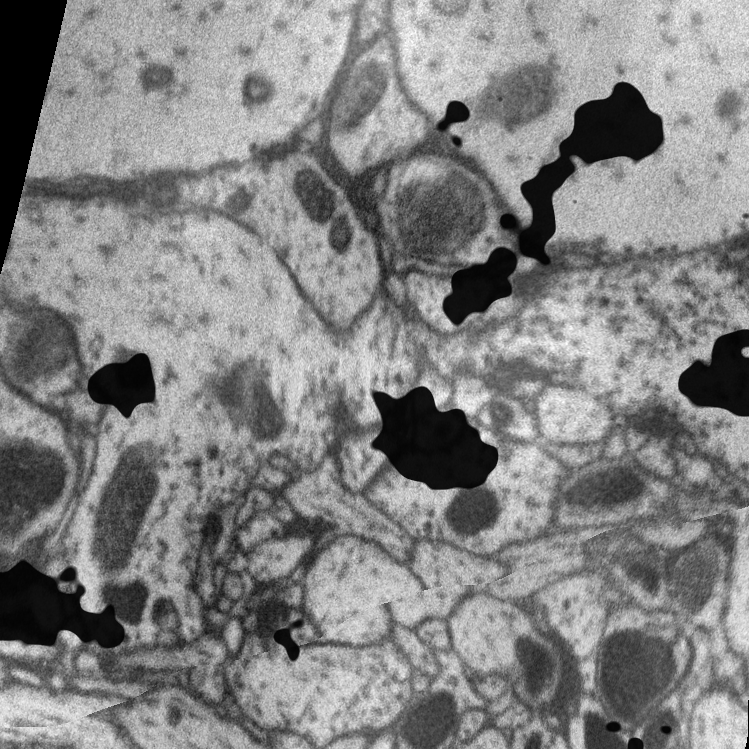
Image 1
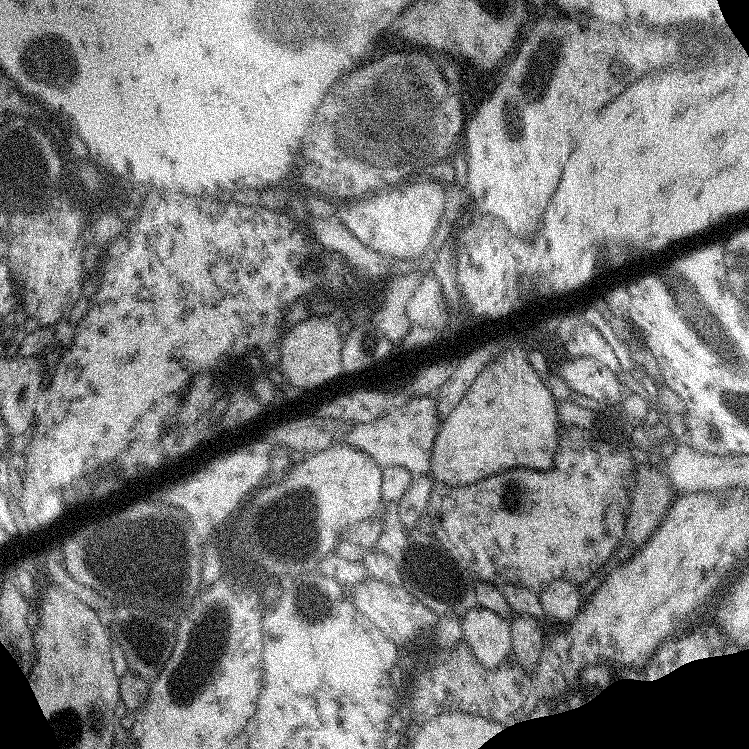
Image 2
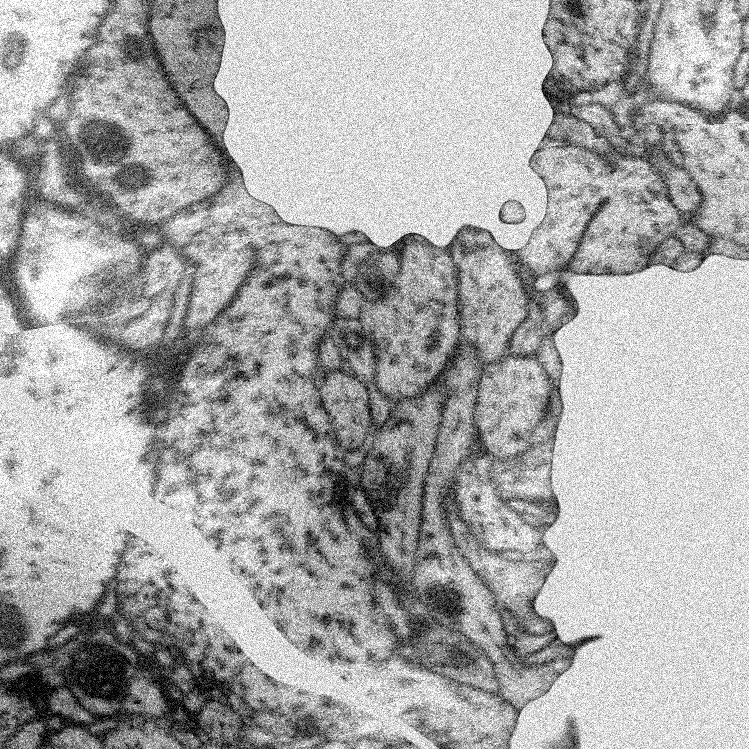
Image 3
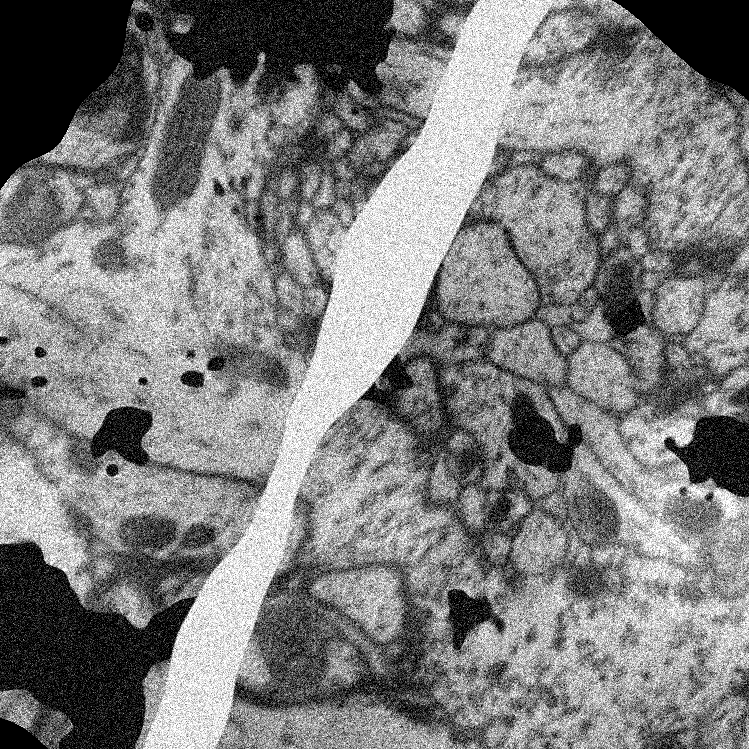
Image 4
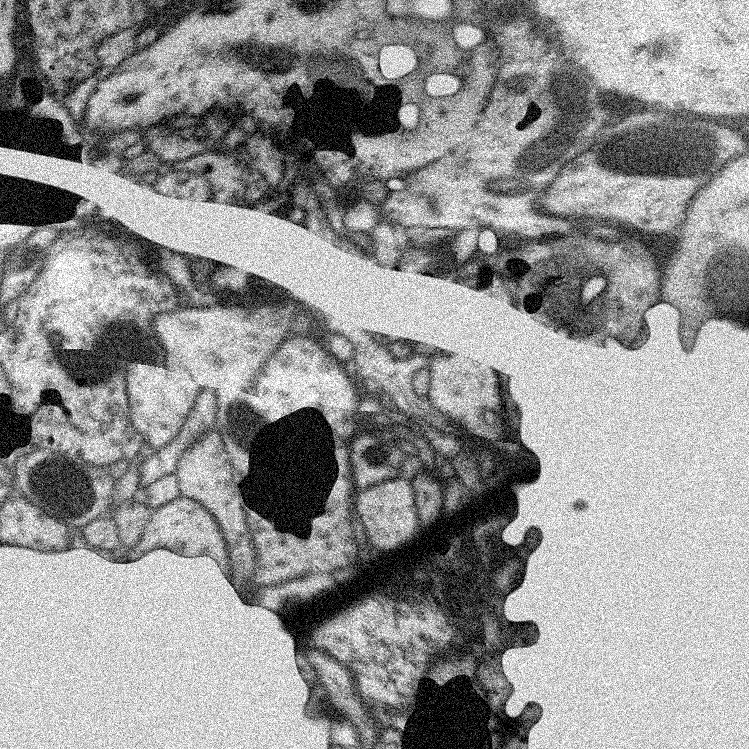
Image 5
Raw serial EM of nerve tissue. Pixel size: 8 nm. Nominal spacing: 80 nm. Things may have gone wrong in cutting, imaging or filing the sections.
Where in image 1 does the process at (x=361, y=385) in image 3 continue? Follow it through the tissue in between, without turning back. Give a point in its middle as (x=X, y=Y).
(x=573, y=419)

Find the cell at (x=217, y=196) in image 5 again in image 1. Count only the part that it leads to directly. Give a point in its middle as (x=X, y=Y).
(x=264, y=526)

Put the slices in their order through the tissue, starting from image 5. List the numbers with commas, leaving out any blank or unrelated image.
5, 2, 1, 4, 3

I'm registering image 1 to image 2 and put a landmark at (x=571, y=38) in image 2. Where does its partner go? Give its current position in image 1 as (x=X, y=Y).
(x=280, y=169)

